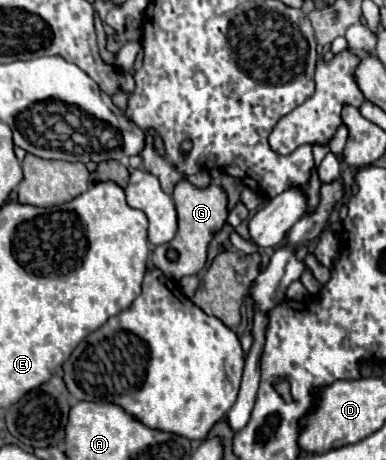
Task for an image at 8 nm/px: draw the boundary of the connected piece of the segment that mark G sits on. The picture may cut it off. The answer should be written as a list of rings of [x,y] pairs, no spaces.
[[[180,180],[174,188],[174,204],[178,212],[178,232],[174,240],[170,240],[164,248],[174,250],[178,254],[176,260],[168,260],[166,254],[152,254],[152,262],[156,268],[160,268],[168,278],[180,280],[190,274],[198,274],[206,264],[206,248],[212,236],[224,226],[228,218],[226,210],[226,192],[220,186],[208,186],[208,188],[196,188],[188,180]]]

